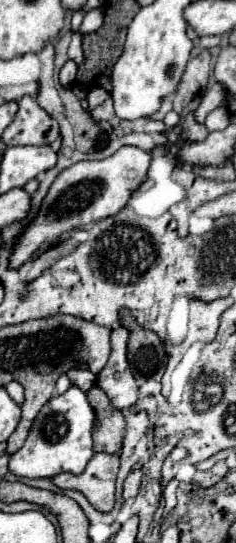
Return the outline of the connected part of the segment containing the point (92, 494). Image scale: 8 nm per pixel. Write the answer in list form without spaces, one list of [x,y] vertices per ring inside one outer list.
[[[95,454],[81,474],[61,472],[53,478],[59,488],[79,490],[95,510],[109,512],[115,504],[115,478],[119,470],[117,454]]]

